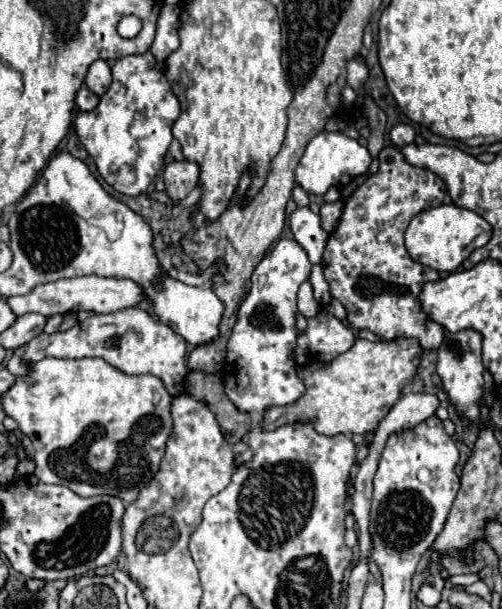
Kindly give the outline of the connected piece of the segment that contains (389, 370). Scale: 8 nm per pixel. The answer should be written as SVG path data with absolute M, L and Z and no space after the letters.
M394 338L394 340L356 340L354 346L336 356L334 362L312 363L300 368L300 376L306 384L306 394L290 406L268 408L264 412L262 428L274 430L282 424L290 424L294 420L316 418L316 428L320 434L336 436L336 434L366 434L374 432L380 420L388 414L388 410L398 402L402 390L414 380L422 346L416 338Z

